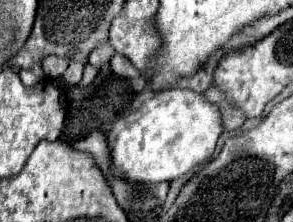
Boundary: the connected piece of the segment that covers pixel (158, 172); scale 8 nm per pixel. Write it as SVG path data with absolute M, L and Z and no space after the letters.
M183 88L161 90L143 102L139 110L113 124L109 132L111 172L131 182L171 182L211 160L223 130L219 106L209 102L201 92Z

